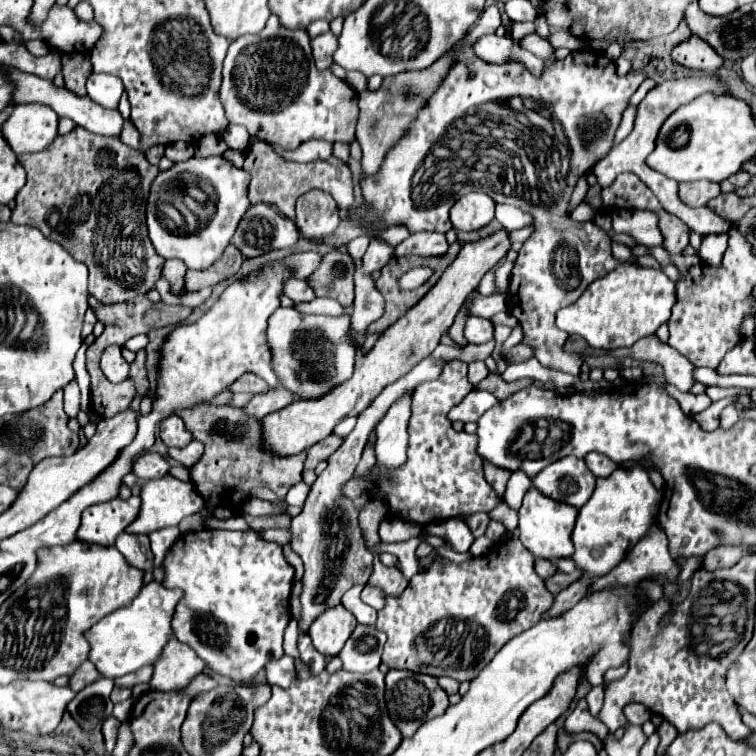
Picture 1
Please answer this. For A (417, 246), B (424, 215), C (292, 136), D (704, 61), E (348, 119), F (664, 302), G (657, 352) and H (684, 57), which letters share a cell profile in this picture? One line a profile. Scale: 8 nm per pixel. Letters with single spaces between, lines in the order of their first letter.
A
B
C E
D H
F
G

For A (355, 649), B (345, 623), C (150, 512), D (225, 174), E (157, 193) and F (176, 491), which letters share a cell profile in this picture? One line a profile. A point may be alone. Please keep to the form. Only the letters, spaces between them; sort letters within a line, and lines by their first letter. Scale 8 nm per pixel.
A
B
C F
D E

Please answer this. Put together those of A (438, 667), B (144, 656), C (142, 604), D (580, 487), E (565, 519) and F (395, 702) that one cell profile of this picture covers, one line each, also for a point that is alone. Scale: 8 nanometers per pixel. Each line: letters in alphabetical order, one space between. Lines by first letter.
A
B C
D
E
F

